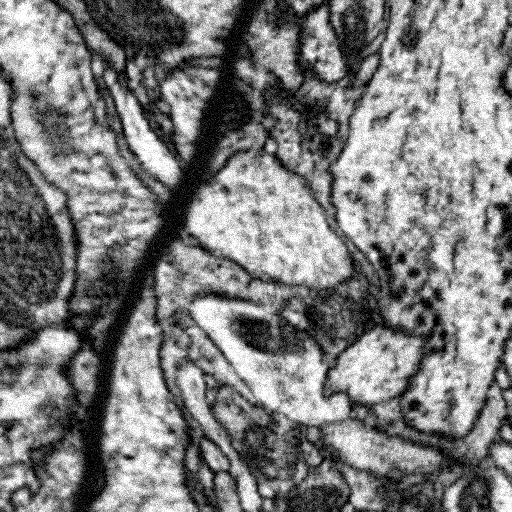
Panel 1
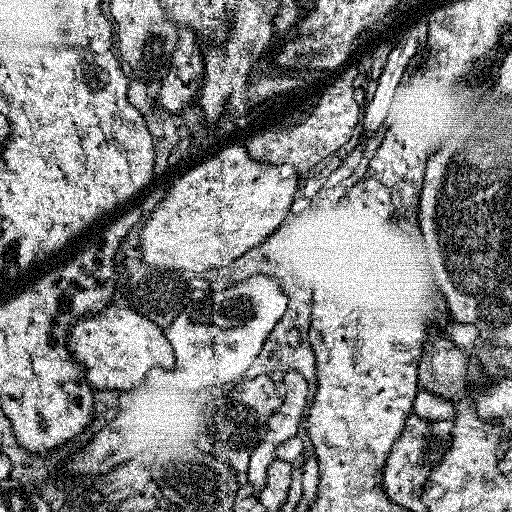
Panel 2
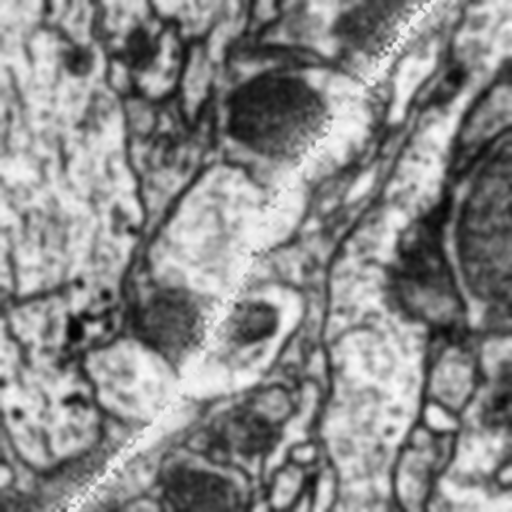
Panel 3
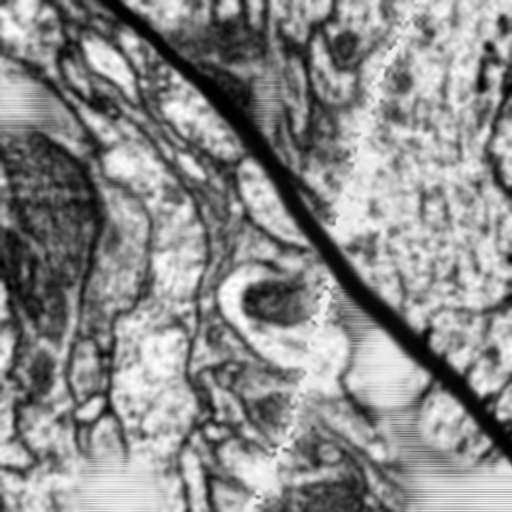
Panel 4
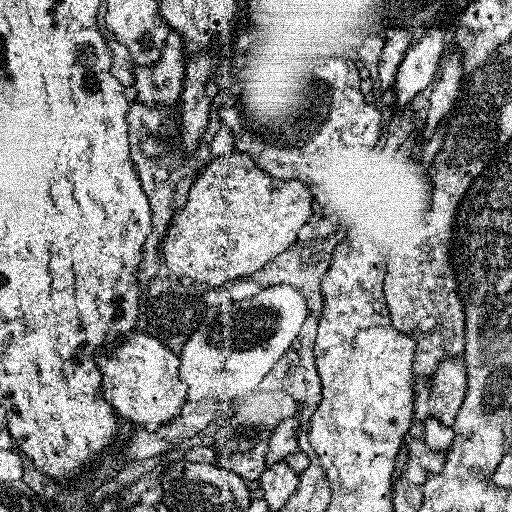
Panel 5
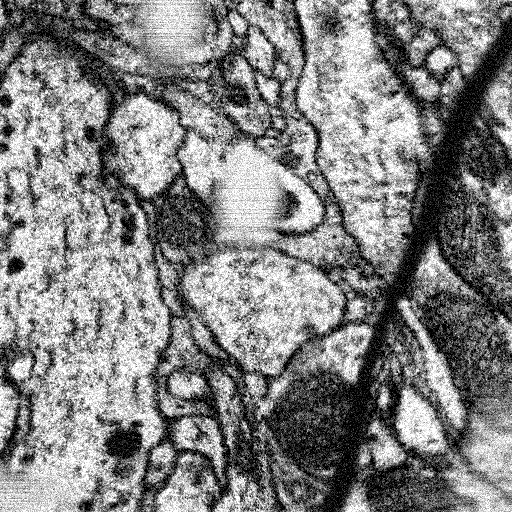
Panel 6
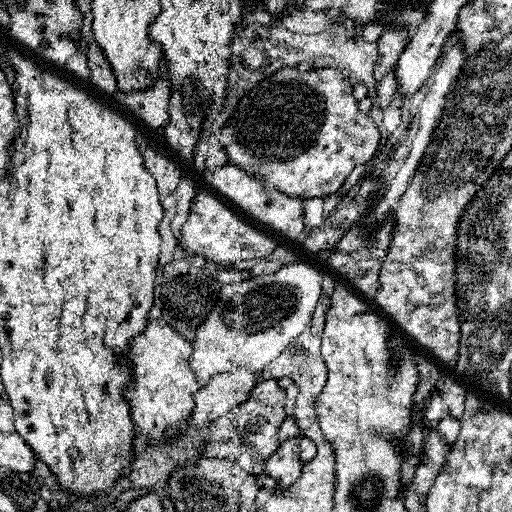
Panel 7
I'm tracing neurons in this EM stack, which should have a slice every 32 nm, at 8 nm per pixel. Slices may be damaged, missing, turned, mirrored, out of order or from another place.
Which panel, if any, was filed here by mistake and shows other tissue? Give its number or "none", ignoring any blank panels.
none

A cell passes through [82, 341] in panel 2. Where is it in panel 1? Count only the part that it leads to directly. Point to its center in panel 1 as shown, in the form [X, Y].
[377, 368]

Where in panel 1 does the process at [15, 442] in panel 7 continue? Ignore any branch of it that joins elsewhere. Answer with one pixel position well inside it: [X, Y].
[511, 459]

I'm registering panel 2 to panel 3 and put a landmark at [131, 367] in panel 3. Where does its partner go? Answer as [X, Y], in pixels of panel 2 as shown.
[124, 339]

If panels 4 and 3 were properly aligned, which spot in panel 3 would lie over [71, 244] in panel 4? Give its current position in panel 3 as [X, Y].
[477, 268]

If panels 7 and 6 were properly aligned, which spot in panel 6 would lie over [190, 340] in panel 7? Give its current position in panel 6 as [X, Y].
[181, 175]

